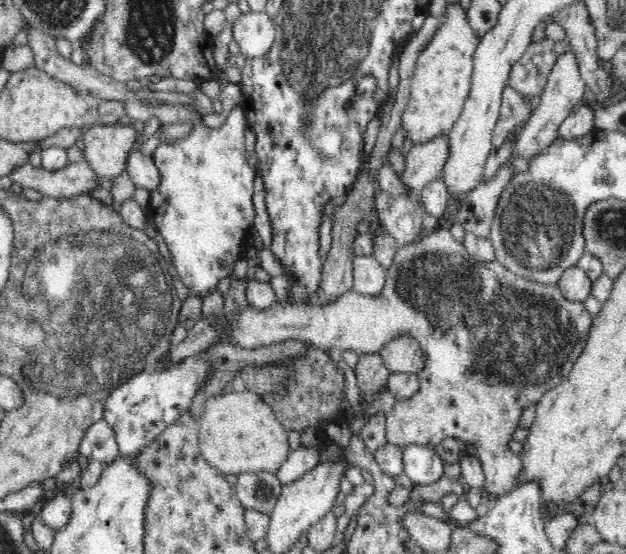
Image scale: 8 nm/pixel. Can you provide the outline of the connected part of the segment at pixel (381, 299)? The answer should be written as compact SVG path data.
M436 228L424 233L418 240L413 243L401 245L394 256L394 262L390 268L387 268L384 289L375 296L367 296L359 294L354 289L342 294L342 296L330 301L328 304L320 305L318 302L312 303L280 303L276 302L269 306L266 310L258 310L247 305L246 308L236 310L232 316L220 314L216 320L210 320L216 327L216 341L232 343L239 347L248 347L251 349L258 348L264 345L278 344L288 340L303 340L307 344L313 344L323 350L334 350L336 353L345 350L354 350L359 355L365 353L379 353L382 346L388 344L390 340L394 340L400 334L407 334L416 339L422 347L425 354L425 366L419 372L419 388L418 392L407 399L397 399L394 403L391 412L386 414L386 438L387 442L400 448L406 448L409 444L422 445L433 448L439 444L444 438L456 437L462 440L465 444L474 445L474 455L480 459L482 470L484 473L485 490L490 495L495 495L496 498L505 496L512 492L516 486L520 486L519 476L523 467L521 458L510 451L508 442L512 439L512 433L518 428L518 421L524 410L524 406L528 404L536 404L539 398L550 388L554 388L558 381L566 378L570 372L574 362L578 360L578 356L584 350L584 344L588 340L590 326L592 324L592 316L586 309L583 303L566 299L559 290L557 284L541 284L530 279L526 279L513 273L498 261L482 262L472 259L468 256L463 243L456 241L454 236L446 228Z

